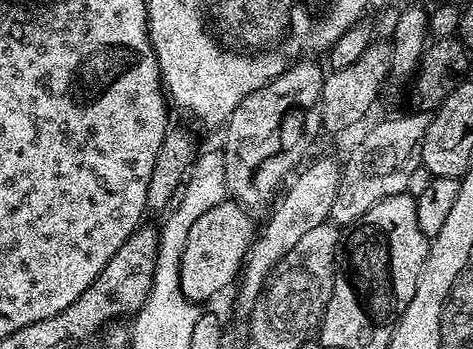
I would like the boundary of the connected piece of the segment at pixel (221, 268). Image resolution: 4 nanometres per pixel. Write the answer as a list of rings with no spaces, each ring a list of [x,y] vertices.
[[[234,200],[221,202],[216,204],[216,208],[208,208],[208,212],[192,224],[192,232],[188,232],[188,244],[184,244],[184,256],[180,260],[180,288],[189,302],[203,304],[221,290],[235,285],[246,253],[256,237],[256,226],[254,230],[254,222],[242,206],[245,205]]]

